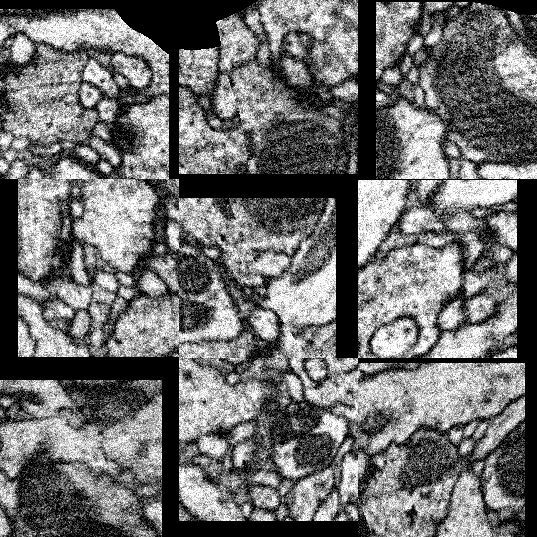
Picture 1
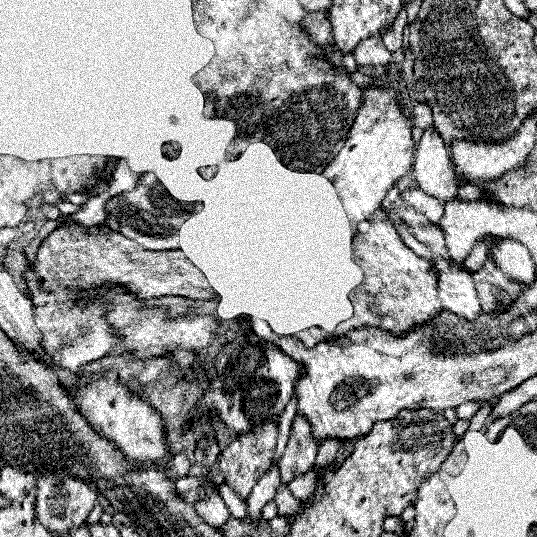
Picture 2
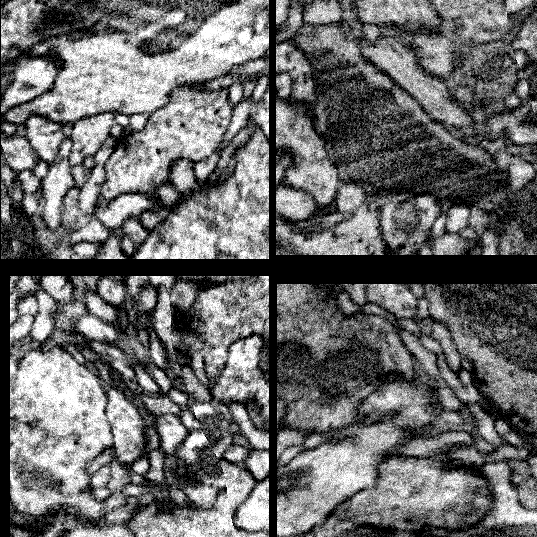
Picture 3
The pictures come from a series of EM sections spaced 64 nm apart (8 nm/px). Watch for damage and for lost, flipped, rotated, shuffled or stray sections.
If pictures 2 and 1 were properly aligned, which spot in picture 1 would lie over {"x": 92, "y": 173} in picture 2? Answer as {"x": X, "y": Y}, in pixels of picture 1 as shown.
{"x": 139, "y": 236}

